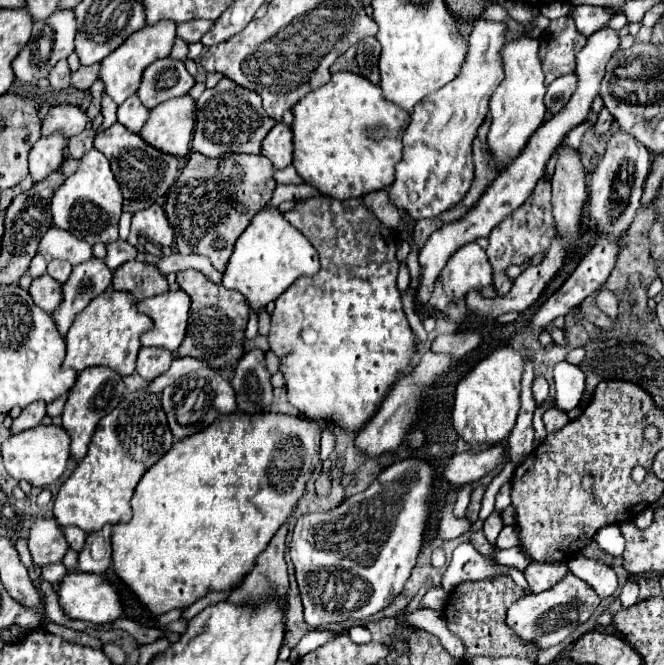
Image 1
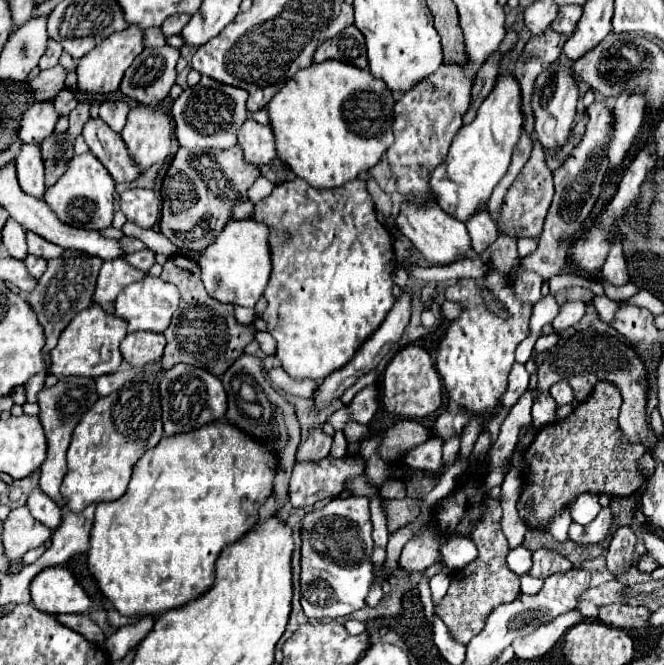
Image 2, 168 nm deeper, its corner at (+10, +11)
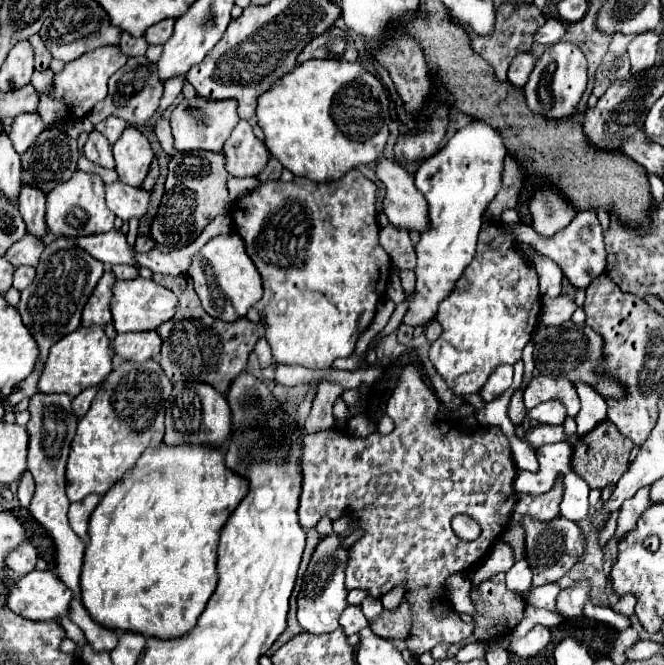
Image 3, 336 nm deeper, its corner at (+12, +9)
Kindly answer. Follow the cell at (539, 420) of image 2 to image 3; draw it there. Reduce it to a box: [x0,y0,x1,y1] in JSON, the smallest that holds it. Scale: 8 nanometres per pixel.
[524,375,580,418]

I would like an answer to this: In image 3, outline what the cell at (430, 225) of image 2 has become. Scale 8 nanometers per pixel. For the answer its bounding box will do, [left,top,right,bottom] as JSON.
[376,157,428,231]

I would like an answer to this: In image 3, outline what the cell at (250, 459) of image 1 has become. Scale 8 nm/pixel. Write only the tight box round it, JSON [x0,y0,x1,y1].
[80,443,248,639]

